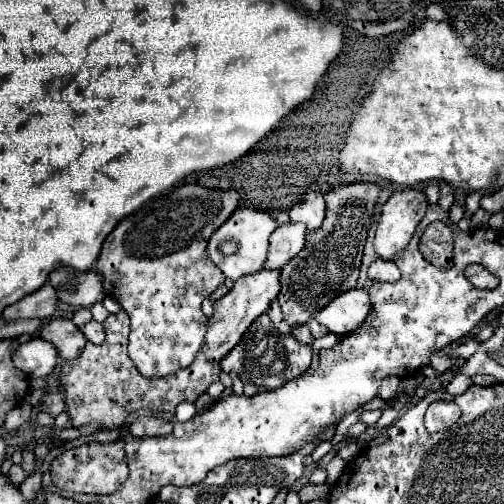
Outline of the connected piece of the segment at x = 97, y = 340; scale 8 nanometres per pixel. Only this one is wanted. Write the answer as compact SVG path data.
M91 320L91 322L83 324L83 326L79 326L79 330L81 330L81 332L85 334L85 338L87 338L89 342L93 342L93 344L101 344L101 342L105 340L103 326L101 326L99 322L95 322L95 320Z

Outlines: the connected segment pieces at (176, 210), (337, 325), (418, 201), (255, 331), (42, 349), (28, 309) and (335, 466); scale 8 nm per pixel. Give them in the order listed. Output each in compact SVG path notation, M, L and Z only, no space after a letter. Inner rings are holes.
M185 184L169 194L149 200L145 204L147 208L123 218L103 242L95 272L103 276L105 294L117 300L131 318L129 356L139 374L145 378L163 378L187 368L203 346L207 318L201 310L201 302L225 282L221 270L217 270L207 258L205 246L213 230L217 230L233 214L237 202L239 194L235 190L209 190L197 184Z
M361 288L347 290L347 294L331 300L319 314L315 314L315 320L323 324L331 334L343 336L351 330L359 328L365 320L365 316L371 310L369 294Z
M405 188L395 192L381 212L381 220L375 232L375 252L383 260L393 260L409 244L417 224L425 216L429 202L425 192L417 188Z
M261 314L247 328L247 334L243 334L243 342L239 342L239 346L235 346L235 350L231 350L223 358L221 370L251 382L261 390L275 390L283 386L283 382L289 382L307 372L311 366L311 356L313 356L311 344L303 344L295 340L291 334L281 334L279 330L275 330L271 318L267 314Z
M33 336L13 352L13 364L29 378L45 378L57 364L57 350L53 344Z
M45 284L39 290L27 294L23 300L7 306L1 314L5 322L13 322L19 318L49 318L55 312L57 294L55 288Z
M333 456L333 460L329 462L329 466L327 466L327 486L333 486L335 482L337 482L337 478L341 476L341 472L343 472L343 466L345 466L345 462L343 462L343 458L341 456Z

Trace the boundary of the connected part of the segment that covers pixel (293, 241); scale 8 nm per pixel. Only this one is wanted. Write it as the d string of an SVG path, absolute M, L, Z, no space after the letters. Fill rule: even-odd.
M285 224L273 230L269 238L269 254L263 262L265 270L281 270L305 244L305 226L303 224Z

